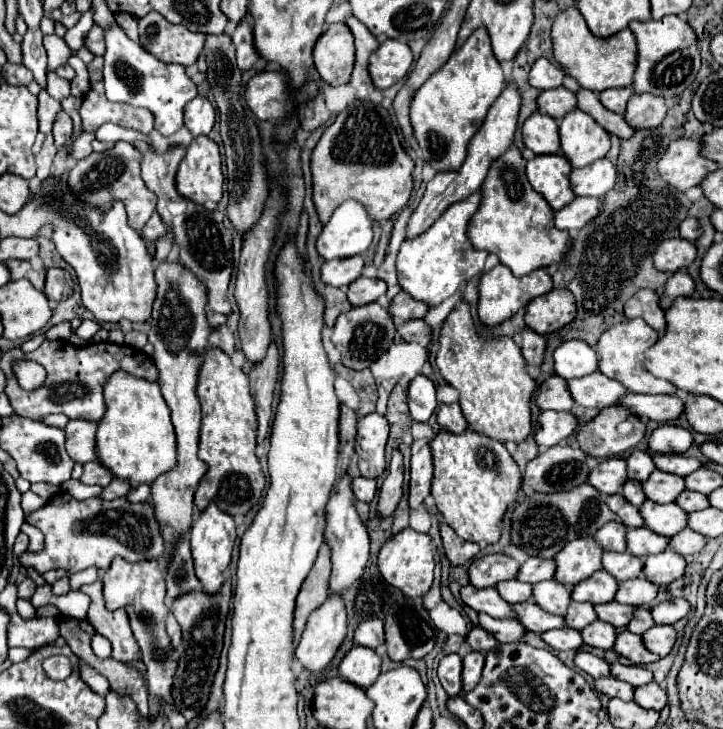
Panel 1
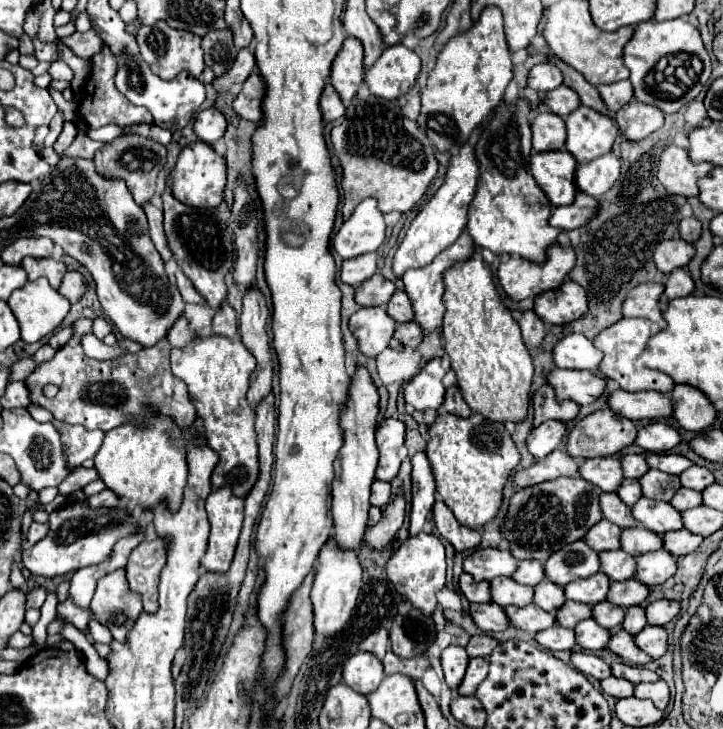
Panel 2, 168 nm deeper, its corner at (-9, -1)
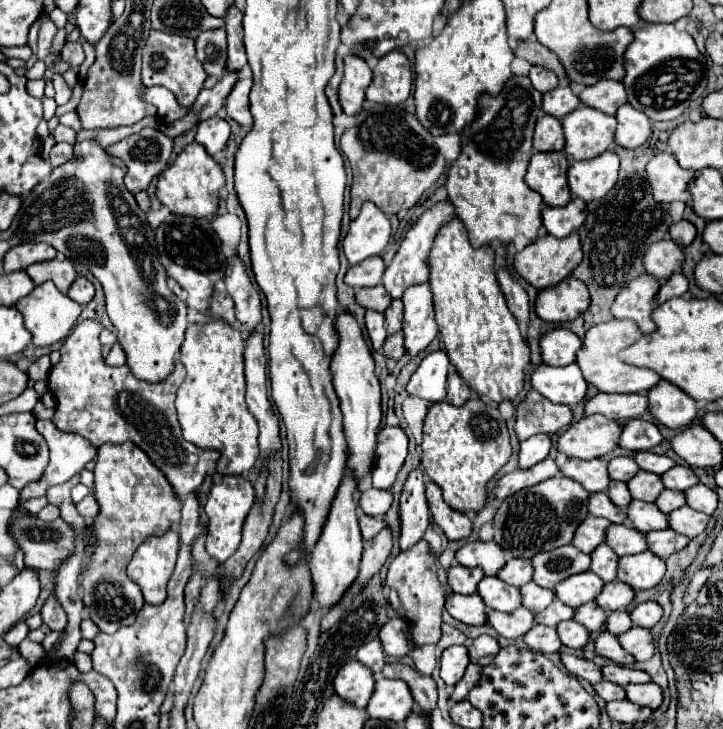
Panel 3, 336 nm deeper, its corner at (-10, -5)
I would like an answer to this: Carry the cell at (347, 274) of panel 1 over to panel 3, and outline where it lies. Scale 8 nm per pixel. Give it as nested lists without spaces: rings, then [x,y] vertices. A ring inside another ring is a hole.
[[[381,256],[367,258],[355,266],[349,266],[345,274],[345,284],[353,288],[365,288],[365,286],[375,286],[381,282],[381,276],[385,272],[385,264]]]

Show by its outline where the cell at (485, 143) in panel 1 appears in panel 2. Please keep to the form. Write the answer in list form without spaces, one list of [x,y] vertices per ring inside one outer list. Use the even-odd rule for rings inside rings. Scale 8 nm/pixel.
[[[462,146],[460,154],[452,156],[446,180],[438,188],[438,192],[432,196],[432,200],[418,212],[418,216],[412,220],[410,228],[406,230],[406,236],[402,244],[398,246],[392,262],[392,272],[396,278],[400,278],[408,268],[422,268],[428,266],[434,256],[438,256],[442,250],[446,250],[464,230],[466,226],[466,212],[468,204],[474,198],[474,190],[478,184],[478,162],[474,158],[474,148]]]

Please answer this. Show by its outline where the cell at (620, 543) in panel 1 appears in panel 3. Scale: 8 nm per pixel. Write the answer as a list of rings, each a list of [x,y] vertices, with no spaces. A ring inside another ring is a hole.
[[[587,516],[579,528],[575,530],[575,536],[573,536],[573,546],[579,548],[581,552],[585,554],[591,554],[591,550],[595,550],[595,546],[601,546],[605,542],[605,532],[607,532],[607,526],[611,522],[607,522],[605,518],[595,518],[595,516]]]

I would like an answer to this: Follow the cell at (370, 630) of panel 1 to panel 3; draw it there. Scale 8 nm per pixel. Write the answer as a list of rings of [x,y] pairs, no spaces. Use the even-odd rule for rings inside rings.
[[[375,638],[367,644],[363,644],[359,650],[357,650],[357,660],[363,662],[365,666],[369,666],[375,674],[379,674],[385,666],[385,652],[383,652],[383,646],[381,642]]]

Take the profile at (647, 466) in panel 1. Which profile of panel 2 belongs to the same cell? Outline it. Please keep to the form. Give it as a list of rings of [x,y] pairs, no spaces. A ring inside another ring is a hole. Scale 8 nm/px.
[[[626,454],[620,460],[622,464],[622,472],[626,478],[642,478],[642,474],[646,474],[648,466],[642,454]]]

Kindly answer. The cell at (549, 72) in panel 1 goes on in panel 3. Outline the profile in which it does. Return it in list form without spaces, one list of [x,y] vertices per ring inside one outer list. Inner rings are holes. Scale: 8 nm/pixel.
[[[531,66],[529,78],[531,78],[531,84],[535,86],[535,90],[539,90],[539,92],[547,92],[547,90],[553,90],[559,86],[555,72],[551,72],[543,66]]]

